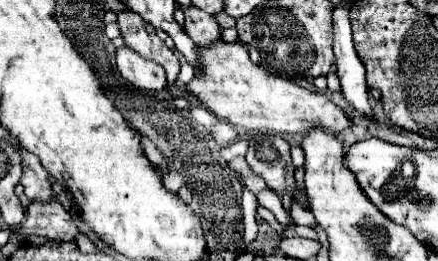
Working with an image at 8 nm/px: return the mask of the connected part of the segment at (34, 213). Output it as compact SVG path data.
M29 201L25 221L17 229L21 235L43 235L49 241L73 241L79 235L71 215L57 201Z

